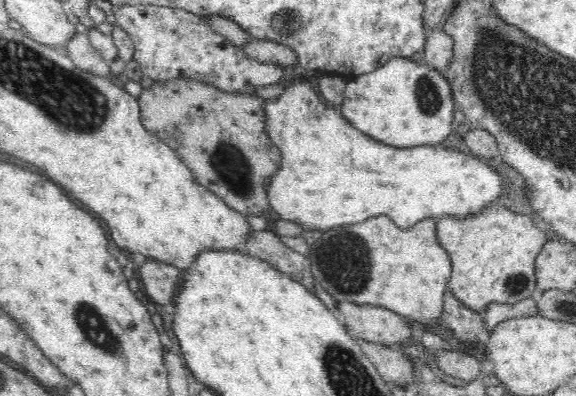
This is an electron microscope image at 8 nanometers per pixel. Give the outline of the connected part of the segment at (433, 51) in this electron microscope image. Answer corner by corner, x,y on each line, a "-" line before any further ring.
431,30
427,33
425,52
420,63
440,72
447,72
453,57
453,39
442,30

